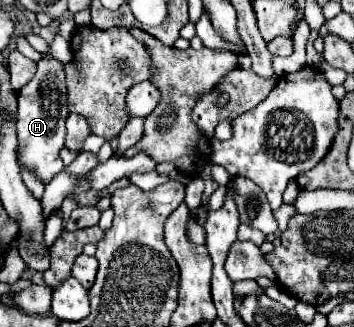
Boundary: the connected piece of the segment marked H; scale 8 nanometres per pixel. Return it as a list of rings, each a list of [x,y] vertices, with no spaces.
[[[49,53],[39,59],[35,77],[17,91],[17,139],[19,139],[19,161],[35,171],[43,183],[51,181],[53,175],[65,169],[59,151],[65,141],[65,119],[69,115],[69,101],[67,101],[67,85],[65,85],[65,71],[63,63],[51,57]]]

